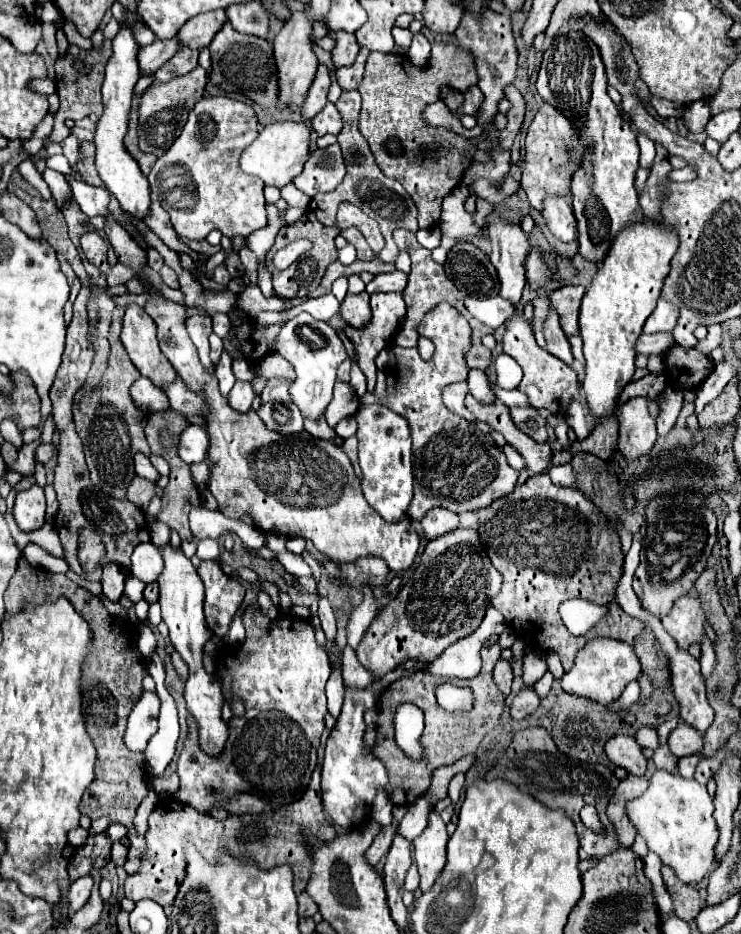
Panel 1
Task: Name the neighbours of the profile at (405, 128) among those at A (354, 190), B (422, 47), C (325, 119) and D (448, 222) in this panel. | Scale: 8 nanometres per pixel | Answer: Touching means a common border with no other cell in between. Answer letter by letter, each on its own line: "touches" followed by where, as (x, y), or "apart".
A: touches (378, 165)
B: touches (416, 64)
C: apart
D: touches (442, 201)

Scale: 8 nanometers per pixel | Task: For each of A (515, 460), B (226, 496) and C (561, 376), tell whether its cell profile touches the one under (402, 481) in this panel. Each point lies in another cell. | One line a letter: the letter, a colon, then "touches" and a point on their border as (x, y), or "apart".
A: apart
B: touches (373, 508)
C: apart

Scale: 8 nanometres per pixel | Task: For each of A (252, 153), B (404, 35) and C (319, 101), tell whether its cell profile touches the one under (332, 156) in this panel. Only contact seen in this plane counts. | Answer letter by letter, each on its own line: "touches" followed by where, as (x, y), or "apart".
A: touches (302, 169)
B: apart
C: apart

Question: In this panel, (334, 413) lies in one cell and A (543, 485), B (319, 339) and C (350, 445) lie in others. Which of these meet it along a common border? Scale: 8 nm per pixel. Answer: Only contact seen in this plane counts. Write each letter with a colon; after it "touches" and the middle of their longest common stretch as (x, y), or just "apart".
A: apart
B: touches (332, 396)
C: apart

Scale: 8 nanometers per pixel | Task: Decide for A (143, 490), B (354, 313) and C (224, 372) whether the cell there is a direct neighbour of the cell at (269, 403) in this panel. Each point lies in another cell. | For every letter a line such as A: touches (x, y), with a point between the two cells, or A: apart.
A: apart
B: apart
C: apart

